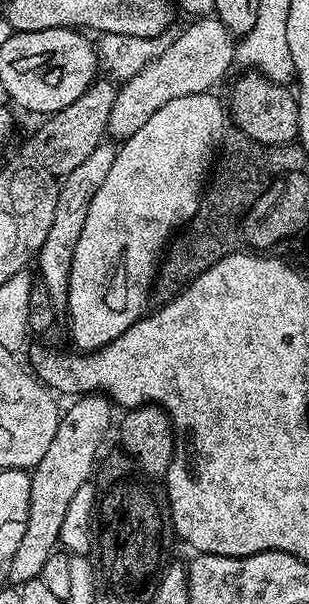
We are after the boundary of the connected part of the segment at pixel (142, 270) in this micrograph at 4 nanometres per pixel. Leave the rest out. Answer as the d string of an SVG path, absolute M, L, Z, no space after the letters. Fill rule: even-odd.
M215 92L199 93L198 95L182 95L182 99L170 99L166 107L158 107L134 135L123 138L122 144L117 148L116 158L106 174L106 183L98 187L94 199L90 199L90 212L86 215L86 223L82 226L82 235L78 239L78 247L74 247L74 255L70 263L70 283L68 284L68 303L66 312L68 312L68 329L72 332L72 341L77 350L91 351L101 349L110 344L122 331L126 331L135 321L140 320L145 312L144 304L147 306L150 301L150 290L153 288L158 272L158 262L162 257L162 250L169 244L174 231L179 230L181 226L190 220L198 211L202 200L202 194L206 189L206 182L210 177L210 170L218 156L218 150L223 142L226 126L224 126L224 117L226 121L226 109L220 106L220 101L216 98Z

